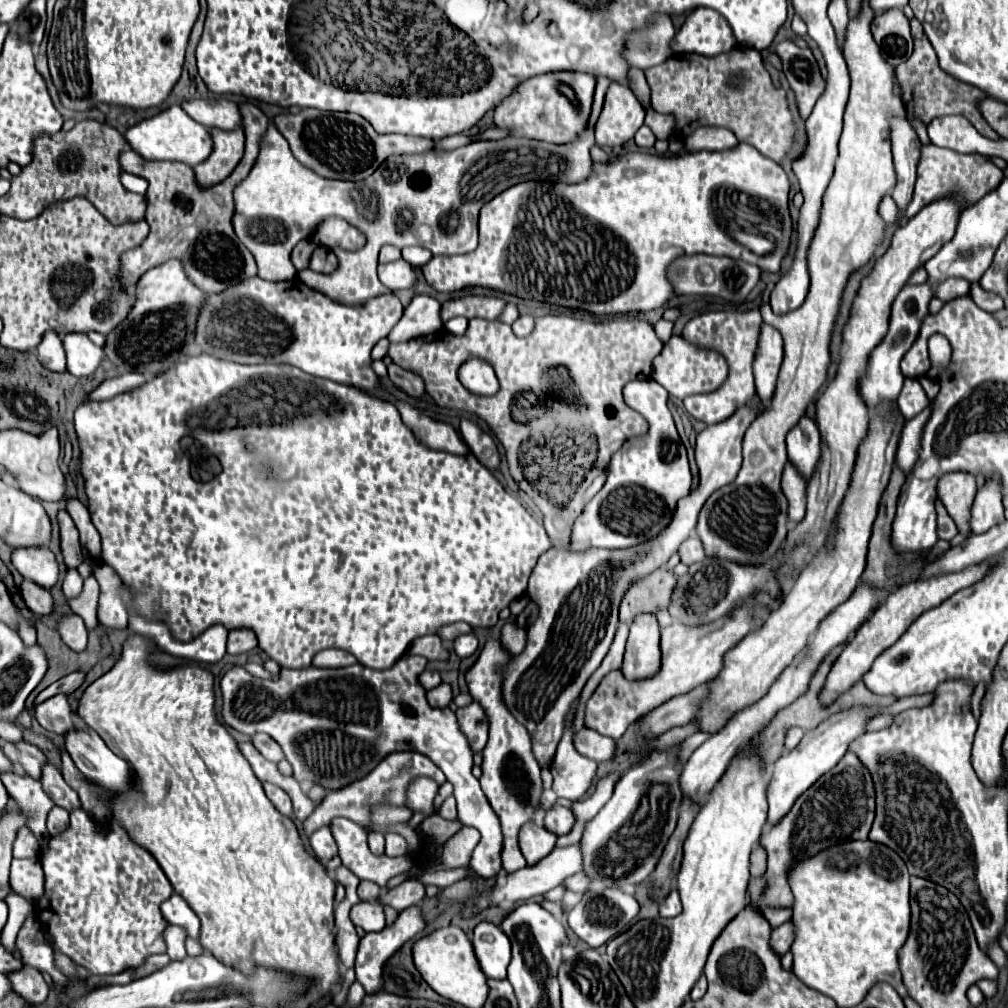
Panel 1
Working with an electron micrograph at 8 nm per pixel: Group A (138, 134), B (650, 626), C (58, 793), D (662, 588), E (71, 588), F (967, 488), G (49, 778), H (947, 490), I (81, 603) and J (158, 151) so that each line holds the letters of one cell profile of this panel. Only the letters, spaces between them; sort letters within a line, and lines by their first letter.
A J
B
C G
D
E
F H
I

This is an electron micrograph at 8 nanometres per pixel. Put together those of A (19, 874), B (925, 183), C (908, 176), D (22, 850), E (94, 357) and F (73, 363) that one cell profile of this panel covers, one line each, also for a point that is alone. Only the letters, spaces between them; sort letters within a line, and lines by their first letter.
A
B
C
D
E F

